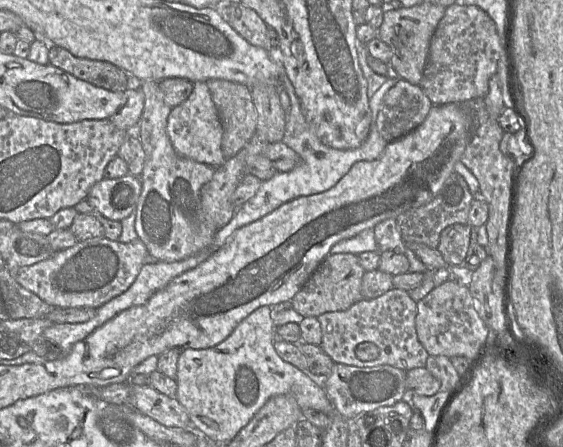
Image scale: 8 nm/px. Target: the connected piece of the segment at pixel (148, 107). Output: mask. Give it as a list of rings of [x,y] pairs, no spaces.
[[[143,81],[141,90],[145,103],[139,121],[139,139],[145,152],[142,174],[139,176],[142,184],[141,195],[136,207],[135,231],[138,239],[146,246],[152,260],[174,262],[188,258],[209,247],[214,239],[216,229],[203,220],[200,207],[200,192],[215,172],[214,167],[193,161],[176,153],[167,134],[167,121],[171,107],[164,101],[159,82]]]

